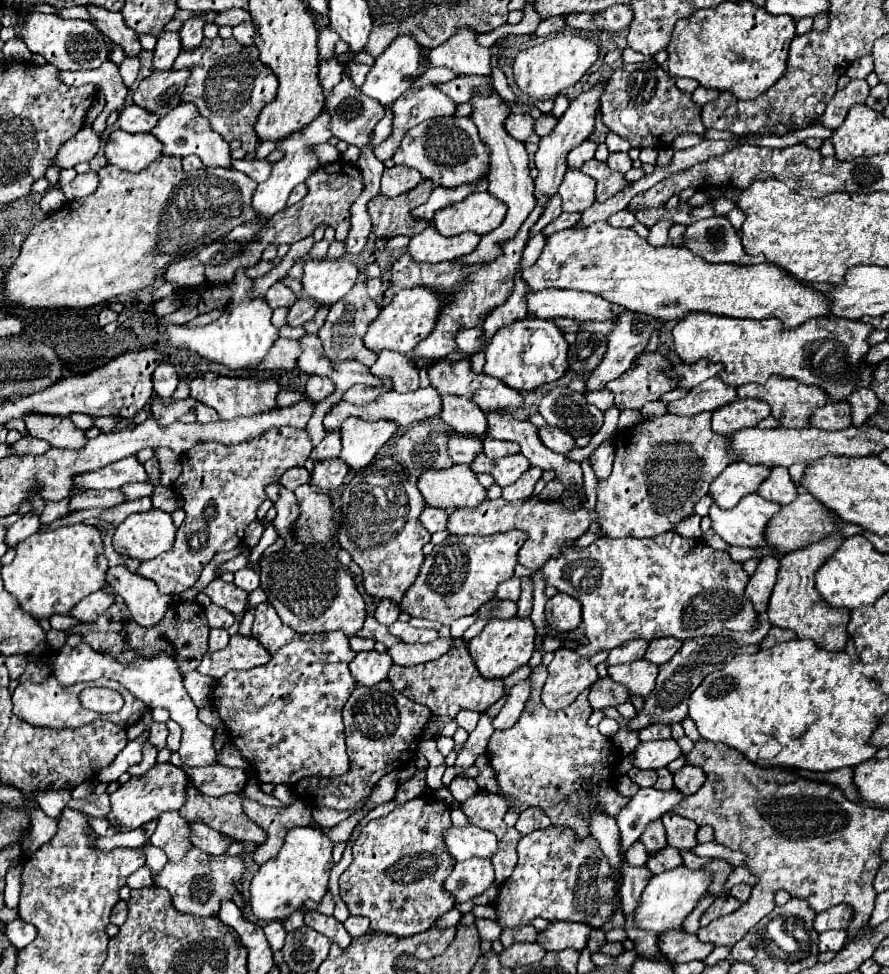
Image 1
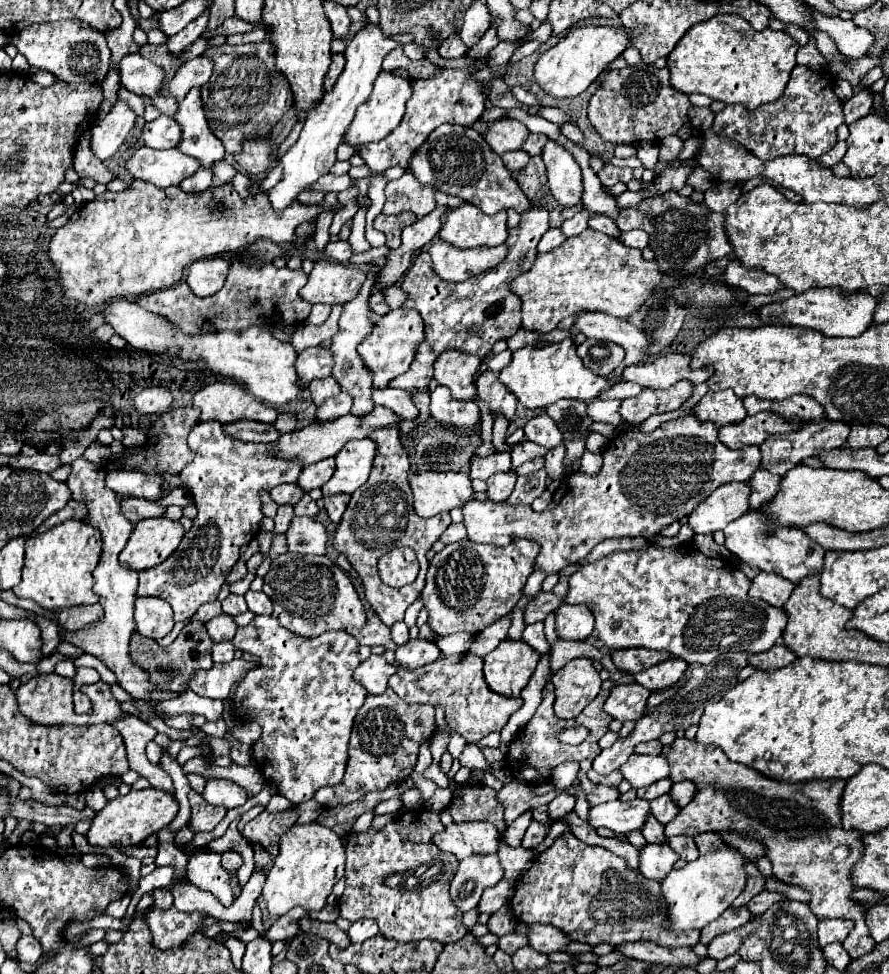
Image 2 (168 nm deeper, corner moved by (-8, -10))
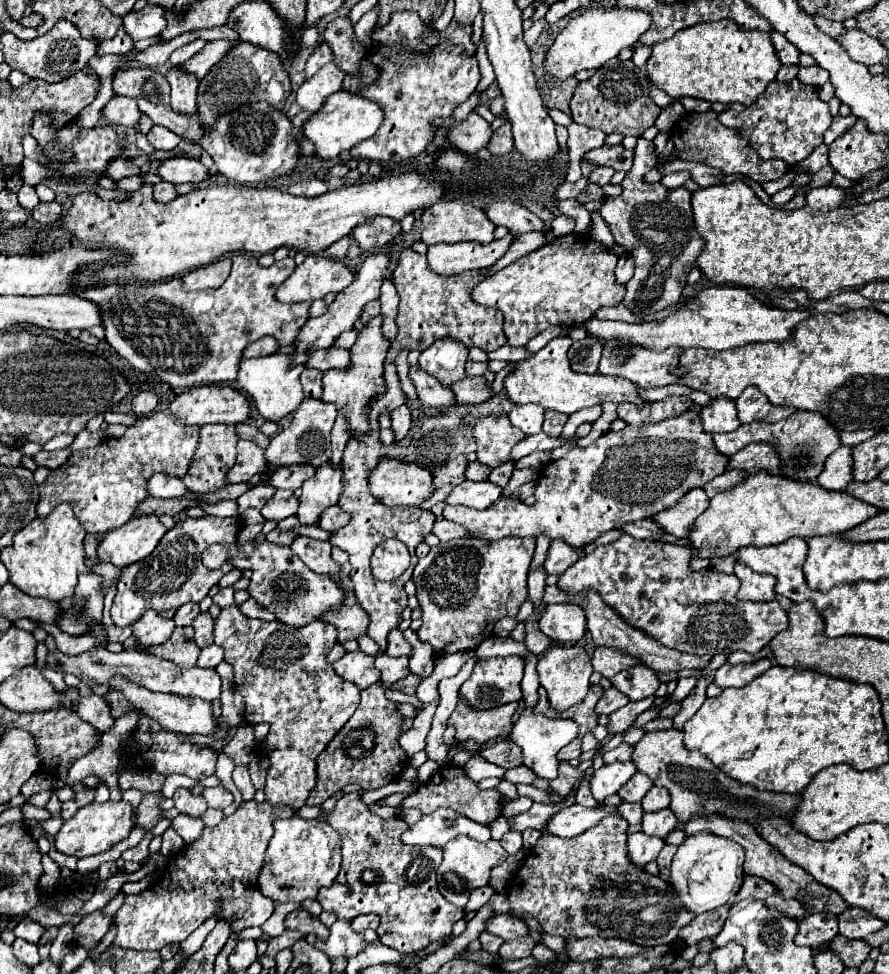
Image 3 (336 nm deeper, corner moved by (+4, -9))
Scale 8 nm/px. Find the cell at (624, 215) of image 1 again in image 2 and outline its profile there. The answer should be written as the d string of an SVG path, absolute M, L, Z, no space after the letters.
M606 215L592 217L592 219L590 219L590 227L592 227L592 229L598 229L598 231L610 235L610 237L620 237L620 235L622 235L622 231L618 229L618 225L616 225L610 217L606 217Z

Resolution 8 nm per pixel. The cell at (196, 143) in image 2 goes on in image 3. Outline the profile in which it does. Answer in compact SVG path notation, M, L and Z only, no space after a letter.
M170 66L166 80L172 86L172 108L176 112L186 112L186 114L196 112L198 78L186 72L182 66Z

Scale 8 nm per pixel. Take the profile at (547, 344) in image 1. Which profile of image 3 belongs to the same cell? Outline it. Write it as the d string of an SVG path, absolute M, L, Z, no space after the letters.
M558 336L558 338L550 340L530 360L518 362L516 364L518 368L504 380L508 398L514 404L538 404L546 410L556 410L556 412L564 412L564 414L572 414L572 412L578 412L582 408L596 406L602 402L614 402L614 404L630 402L630 404L636 404L638 408L644 408L648 404L648 400L640 398L638 386L626 378L602 376L602 374L590 376L590 374L572 372L568 360L566 360L566 350L570 348L570 344L572 344L570 336Z

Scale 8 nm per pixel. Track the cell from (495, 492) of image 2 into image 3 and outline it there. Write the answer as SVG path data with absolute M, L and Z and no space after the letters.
M464 480L462 484L458 484L458 488L454 488L444 498L444 504L446 506L462 504L462 506L470 506L470 508L476 508L476 510L486 510L500 496L502 496L502 490L496 484L492 484L492 482Z

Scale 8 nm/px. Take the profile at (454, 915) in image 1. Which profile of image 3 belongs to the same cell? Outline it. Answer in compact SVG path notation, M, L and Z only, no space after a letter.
M484 886L484 888L474 890L474 892L472 892L472 896L470 896L470 902L468 902L468 906L466 906L464 910L466 910L466 912L478 910L480 906L484 906L484 904L490 900L490 896L492 896L492 894L494 894L492 886Z

